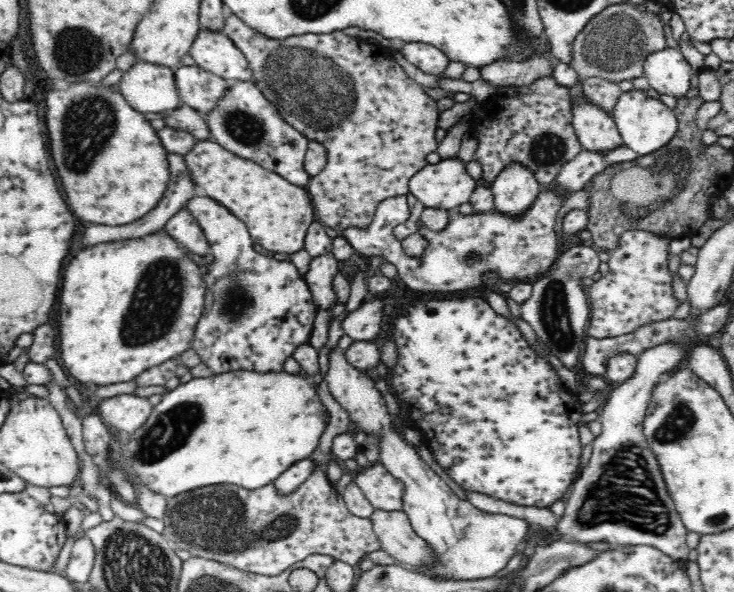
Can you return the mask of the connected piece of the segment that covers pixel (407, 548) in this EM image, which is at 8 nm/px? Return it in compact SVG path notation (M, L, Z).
M374 509L369 520L382 549L396 560L418 568L432 561L435 563L431 548L414 533L409 517L403 510L388 512Z

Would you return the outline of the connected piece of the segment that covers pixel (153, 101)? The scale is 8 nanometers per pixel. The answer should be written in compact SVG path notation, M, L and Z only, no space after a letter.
M138 59L128 70L123 71L121 80L116 87L132 108L144 114L169 112L176 108L182 108L184 105L178 92L178 85L176 85L174 69L166 65Z

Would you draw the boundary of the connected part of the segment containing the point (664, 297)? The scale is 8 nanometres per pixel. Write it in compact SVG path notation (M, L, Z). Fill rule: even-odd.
M624 230L616 248L608 252L610 260L603 268L602 277L585 288L590 302L586 336L602 339L632 334L642 326L673 316L679 305L672 295L666 261L669 240L652 232Z

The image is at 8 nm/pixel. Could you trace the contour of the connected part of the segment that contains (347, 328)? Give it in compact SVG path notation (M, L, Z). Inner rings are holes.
M380 299L364 302L341 322L345 334L354 341L378 339L382 324L384 324L384 301Z

